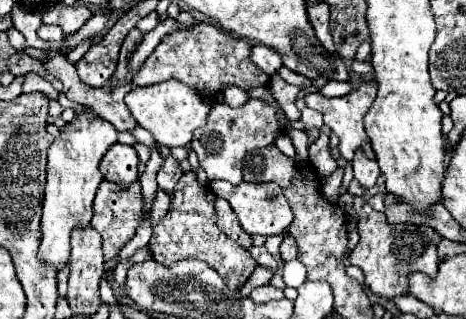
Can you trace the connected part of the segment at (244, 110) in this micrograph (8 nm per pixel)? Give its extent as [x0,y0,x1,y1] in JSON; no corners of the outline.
[192,99,284,185]

